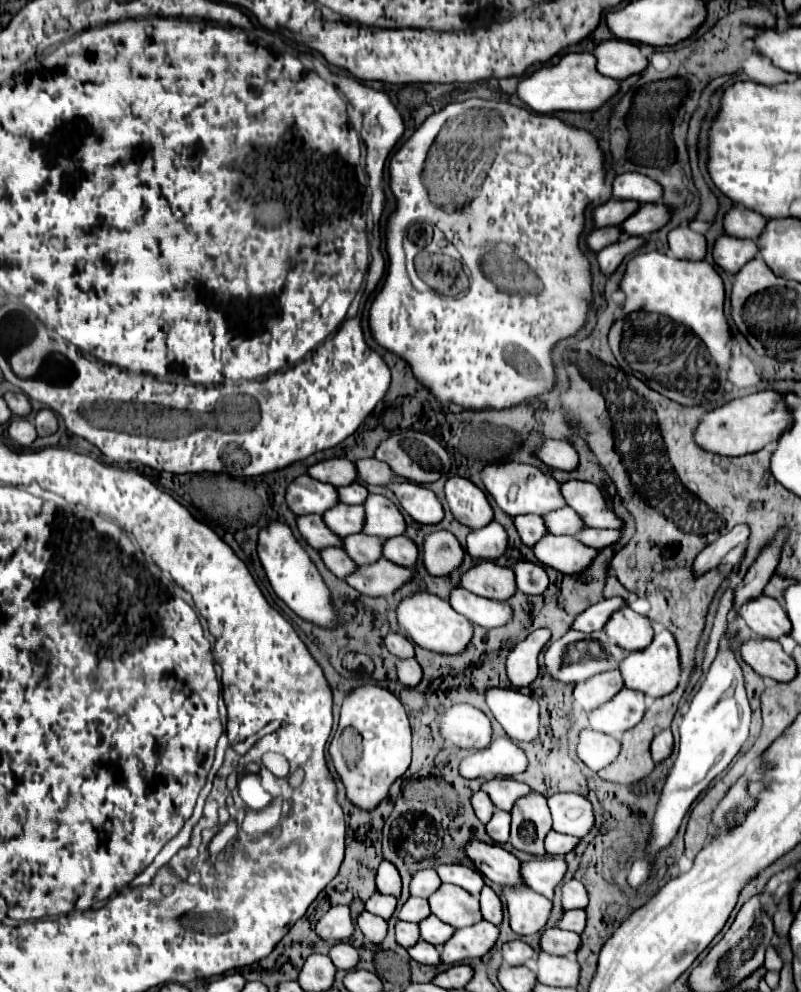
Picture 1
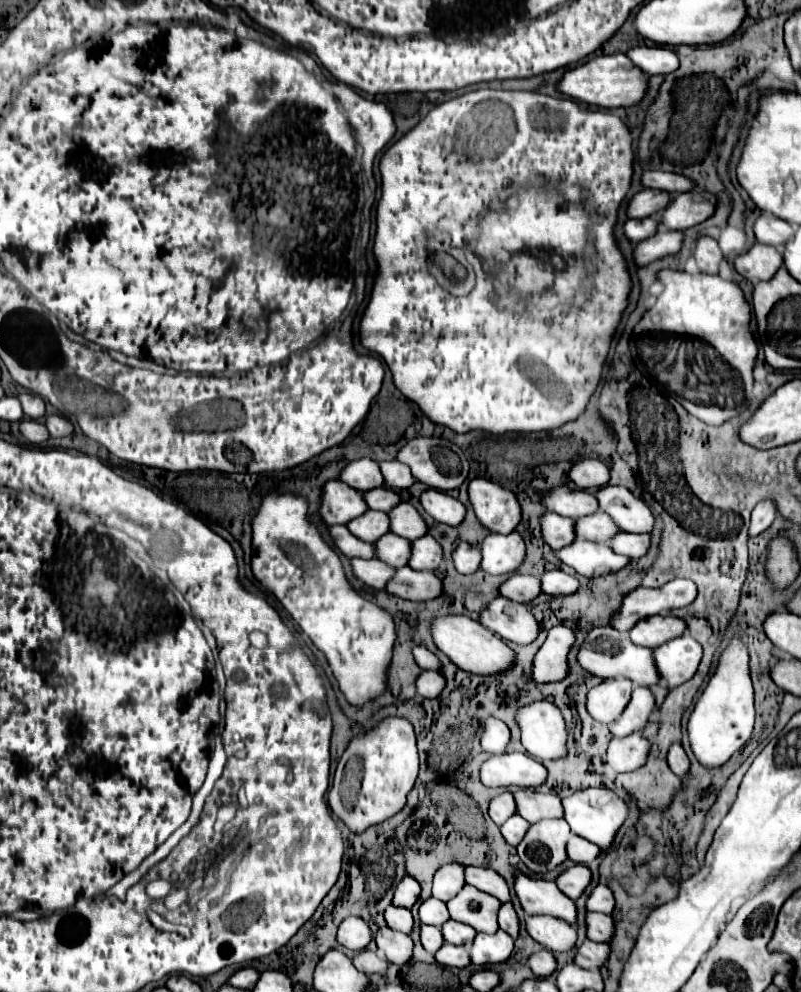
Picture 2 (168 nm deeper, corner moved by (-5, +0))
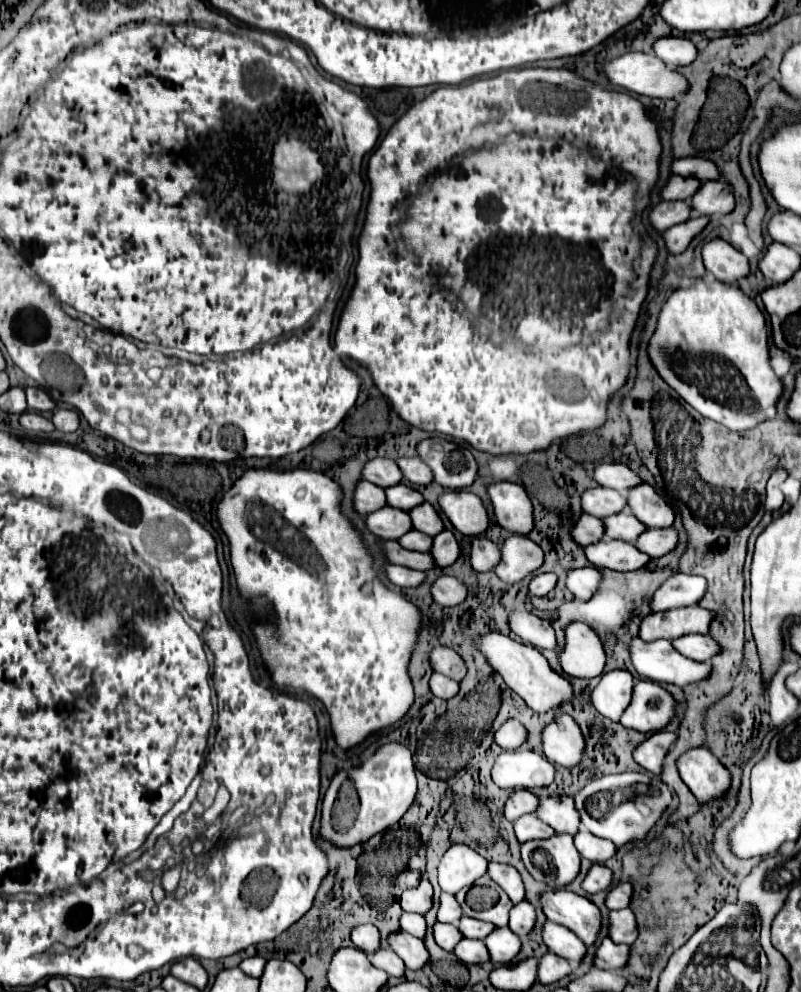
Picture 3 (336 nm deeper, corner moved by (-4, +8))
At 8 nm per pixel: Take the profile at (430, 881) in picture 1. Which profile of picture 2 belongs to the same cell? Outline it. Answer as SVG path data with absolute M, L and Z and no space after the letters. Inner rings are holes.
M447 863L435 873L433 879L433 897L441 901L453 899L461 887L465 885L465 865L463 863Z

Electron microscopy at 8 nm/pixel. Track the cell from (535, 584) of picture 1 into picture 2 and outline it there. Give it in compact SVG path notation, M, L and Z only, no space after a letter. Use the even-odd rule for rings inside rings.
M555 569L541 577L541 587L543 587L543 593L561 597L561 595L571 595L573 591L577 591L577 587L581 587L581 583L577 577L571 577L567 573L563 573L561 569Z

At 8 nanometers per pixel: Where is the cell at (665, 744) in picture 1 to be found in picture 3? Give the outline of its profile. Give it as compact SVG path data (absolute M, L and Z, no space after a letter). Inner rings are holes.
M704 747L688 749L676 761L682 781L700 803L720 797L730 785L730 773L720 761Z

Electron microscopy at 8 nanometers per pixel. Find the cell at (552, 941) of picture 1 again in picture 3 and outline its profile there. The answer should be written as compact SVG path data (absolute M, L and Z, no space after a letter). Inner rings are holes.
M602 939L594 955L594 967L600 969L622 969L628 959L628 945L616 945L612 939Z

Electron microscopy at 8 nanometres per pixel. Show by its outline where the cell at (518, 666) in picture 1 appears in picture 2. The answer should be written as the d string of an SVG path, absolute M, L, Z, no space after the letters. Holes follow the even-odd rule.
M557 625L549 631L547 641L533 661L533 679L537 683L563 681L569 673L567 655L575 645L575 633L567 625Z

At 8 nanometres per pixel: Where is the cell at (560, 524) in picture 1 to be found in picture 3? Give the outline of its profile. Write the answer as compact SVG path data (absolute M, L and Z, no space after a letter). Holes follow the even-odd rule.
M618 511L614 515L604 517L604 537L608 539L622 539L622 541L634 541L640 531L646 531L642 523L636 521L634 515L628 511Z

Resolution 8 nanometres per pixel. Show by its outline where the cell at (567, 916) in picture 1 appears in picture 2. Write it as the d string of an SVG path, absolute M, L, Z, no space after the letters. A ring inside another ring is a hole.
M587 913L587 937L591 941L609 943L609 939L613 939L613 917L603 913Z

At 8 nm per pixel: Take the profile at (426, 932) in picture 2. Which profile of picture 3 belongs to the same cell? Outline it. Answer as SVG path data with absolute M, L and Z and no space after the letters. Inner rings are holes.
M434 923L434 939L444 951L452 951L452 947L462 939L460 931L448 923Z

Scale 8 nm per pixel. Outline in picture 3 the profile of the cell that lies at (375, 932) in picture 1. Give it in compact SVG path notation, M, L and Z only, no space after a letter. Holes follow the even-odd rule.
M396 931L388 937L388 943L392 947L392 951L404 961L404 965L412 971L420 969L426 965L428 961L428 951L424 947L424 941L420 941L414 935L408 935L404 931Z

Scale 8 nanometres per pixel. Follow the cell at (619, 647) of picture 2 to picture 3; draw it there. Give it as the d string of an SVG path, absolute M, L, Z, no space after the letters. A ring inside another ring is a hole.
M632 637L626 647L636 673L656 683L674 683L682 687L686 683L700 681L710 673L708 663L684 659L678 651L674 651L668 639L656 639L646 643L640 637Z

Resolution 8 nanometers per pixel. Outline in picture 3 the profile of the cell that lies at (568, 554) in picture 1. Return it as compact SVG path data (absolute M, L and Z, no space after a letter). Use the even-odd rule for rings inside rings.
M600 539L592 545L586 545L584 555L594 567L612 571L634 571L650 561L650 557L640 553L632 543L616 539Z

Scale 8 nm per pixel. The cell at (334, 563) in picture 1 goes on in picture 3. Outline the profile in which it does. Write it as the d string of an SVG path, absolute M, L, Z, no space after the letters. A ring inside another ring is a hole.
M384 565L382 571L386 573L388 581L398 585L398 587L416 587L424 581L424 573L420 571L414 571L414 569L408 569L408 567L402 567L402 565Z

